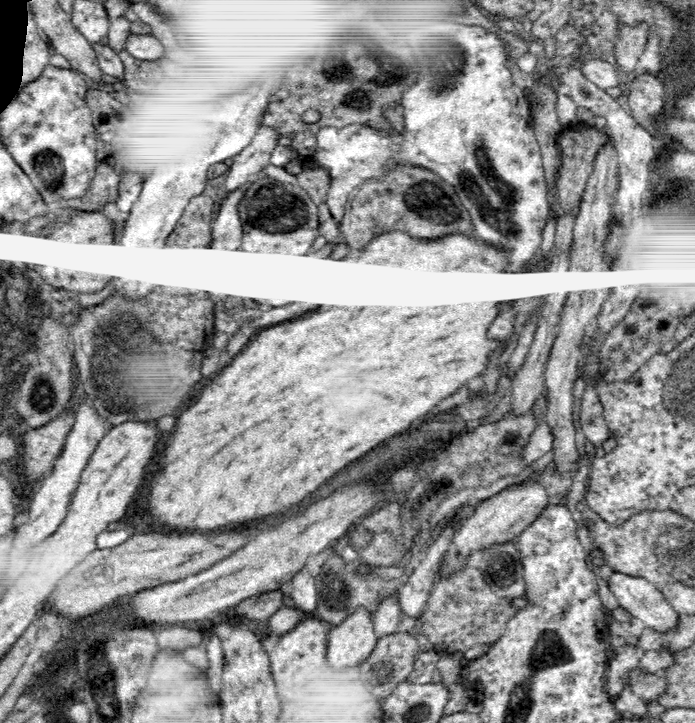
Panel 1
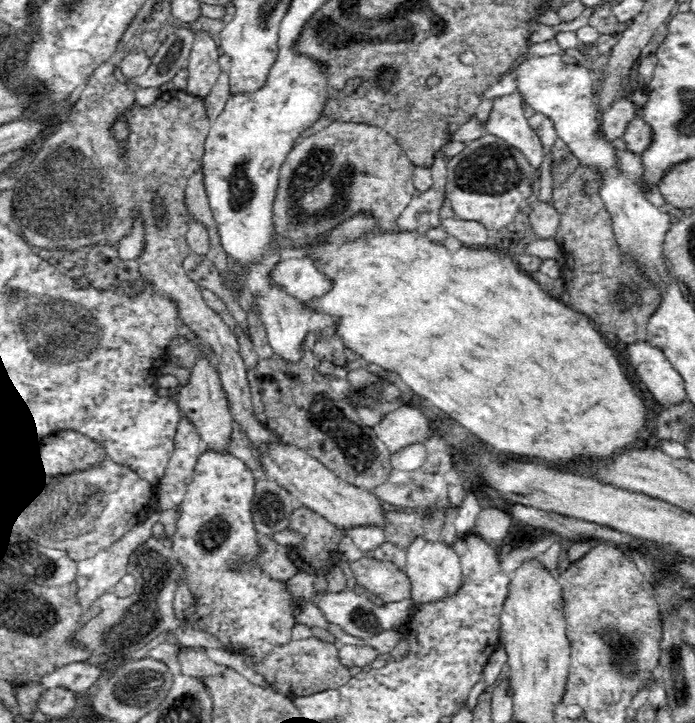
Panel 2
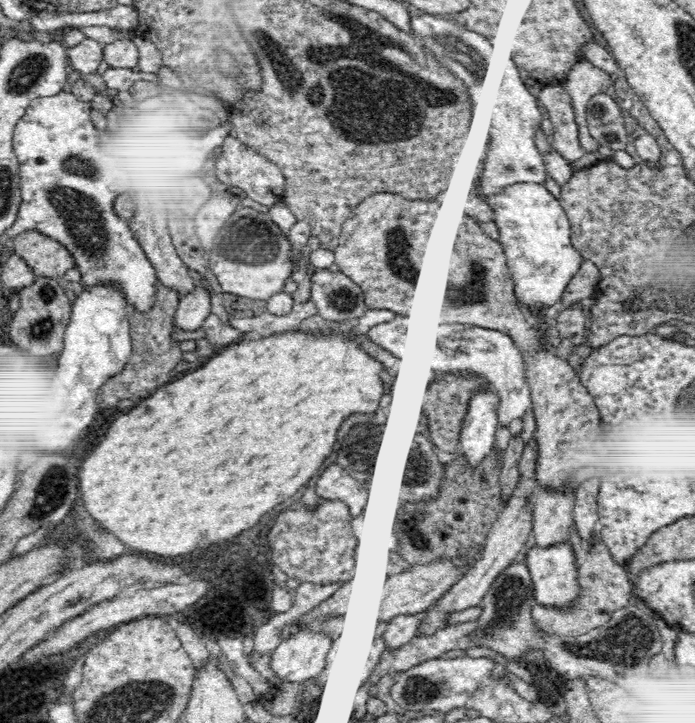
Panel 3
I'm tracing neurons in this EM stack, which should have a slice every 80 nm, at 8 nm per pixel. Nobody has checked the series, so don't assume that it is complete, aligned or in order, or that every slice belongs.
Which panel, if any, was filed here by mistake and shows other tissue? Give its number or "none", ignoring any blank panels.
none

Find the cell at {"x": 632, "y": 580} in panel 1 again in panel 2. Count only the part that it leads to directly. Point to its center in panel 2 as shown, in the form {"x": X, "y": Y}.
{"x": 99, "y": 574}

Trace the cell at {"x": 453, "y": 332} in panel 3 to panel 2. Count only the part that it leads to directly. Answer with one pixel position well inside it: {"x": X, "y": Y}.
{"x": 298, "y": 276}

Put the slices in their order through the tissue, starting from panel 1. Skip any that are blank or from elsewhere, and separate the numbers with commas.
1, 2, 3

